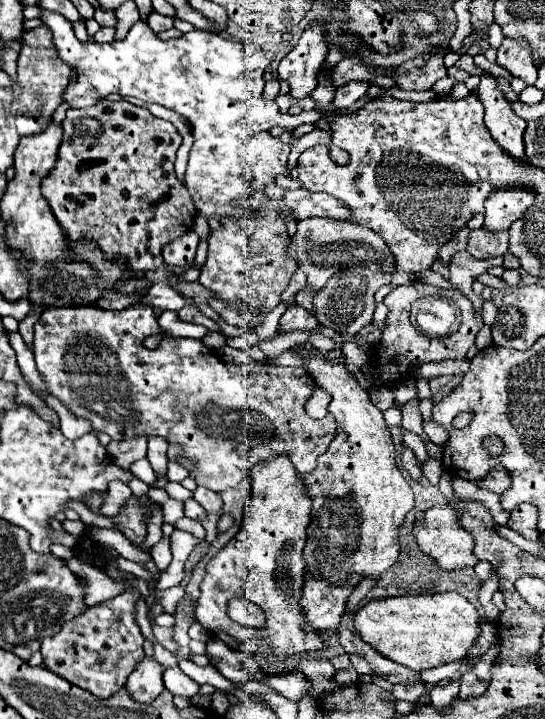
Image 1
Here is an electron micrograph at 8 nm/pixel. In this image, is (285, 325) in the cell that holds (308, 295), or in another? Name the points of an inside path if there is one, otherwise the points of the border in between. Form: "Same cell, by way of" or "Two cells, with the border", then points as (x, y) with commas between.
Two cells, with the border (294, 303), (296, 305), (304, 307), (307, 311), (313, 313)

